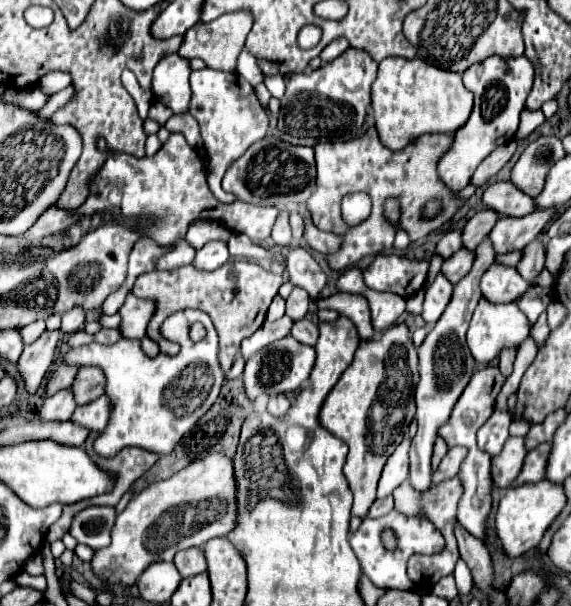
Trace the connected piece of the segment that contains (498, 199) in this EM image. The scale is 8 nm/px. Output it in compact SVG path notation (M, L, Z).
M494 182L484 190L482 202L500 216L526 216L534 210L534 200L512 182Z

